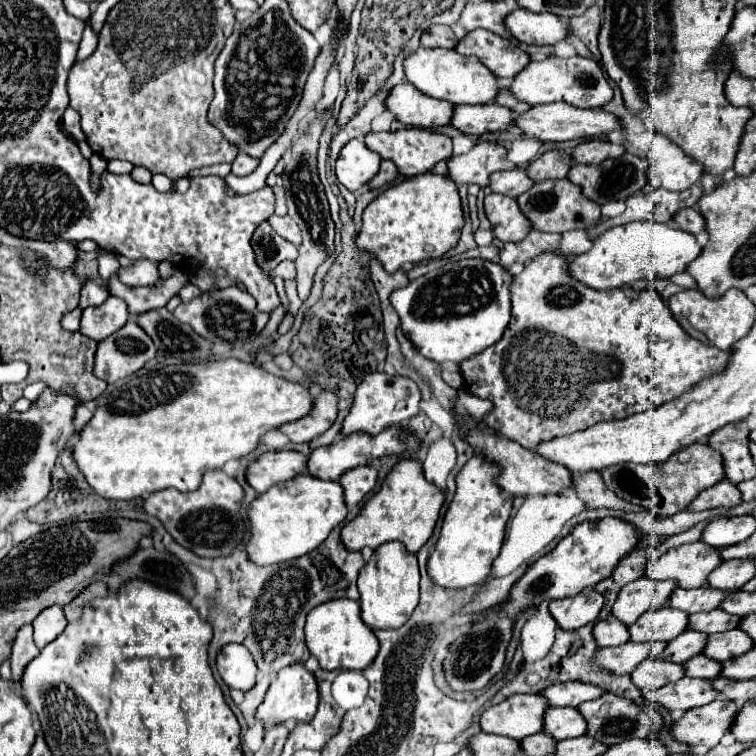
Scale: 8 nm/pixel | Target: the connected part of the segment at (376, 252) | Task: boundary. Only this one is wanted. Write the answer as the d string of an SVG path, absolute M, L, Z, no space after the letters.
M427 172L385 188L373 202L369 202L363 210L363 226L355 246L361 252L375 256L387 272L397 272L407 262L419 264L443 256L459 242L461 228L463 210L455 182L447 176Z

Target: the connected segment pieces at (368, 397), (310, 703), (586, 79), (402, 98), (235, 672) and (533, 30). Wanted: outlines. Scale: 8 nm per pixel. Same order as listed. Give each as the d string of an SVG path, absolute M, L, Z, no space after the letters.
M371 372L363 378L363 382L355 392L353 408L343 422L343 436L351 432L379 434L379 430L391 424L407 424L409 418L413 418L419 412L419 402L421 402L421 390L411 378L397 374L389 376L385 372Z
M295 664L289 668L283 668L277 678L271 682L265 700L259 704L257 708L257 720L269 728L269 726L277 726L277 724L285 724L289 720L293 722L311 722L315 712L317 712L317 702L319 702L319 692L317 692L317 682L315 676L311 672L305 670L303 664Z
M553 56L553 58L541 60L541 62L531 60L527 64L527 68L515 76L511 92L519 100L523 100L531 106L563 100L563 102L569 102L579 108L601 108L601 106L609 104L613 98L613 88L609 86L601 66L595 60L581 58L581 56L573 56L573 58Z
M403 82L395 86L387 100L385 106L395 114L395 118L407 126L421 126L421 128L431 128L431 126L445 126L451 122L453 116L453 104L447 100L437 100L421 90L415 90L411 82Z
M227 644L217 656L217 668L229 688L247 692L255 686L257 666L251 652L241 644Z
M519 8L507 16L507 28L511 34L525 44L557 44L571 34L569 22L563 22L551 12L535 14Z

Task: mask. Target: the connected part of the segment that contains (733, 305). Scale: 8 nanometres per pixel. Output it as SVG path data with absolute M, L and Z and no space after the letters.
M691 288L673 294L669 300L669 310L675 316L675 320L683 326L685 332L689 332L699 342L707 342L709 346L717 346L721 350L729 350L735 342L739 342L747 332L751 330L755 322L755 306L753 302L737 288L727 290L719 298L707 298L701 290Z

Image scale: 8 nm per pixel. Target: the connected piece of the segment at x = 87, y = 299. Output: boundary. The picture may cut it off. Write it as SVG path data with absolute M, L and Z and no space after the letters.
M85 280L81 286L81 308L87 306L95 306L95 304L103 304L107 300L109 292L105 288L101 288L99 284L95 284L93 280Z

